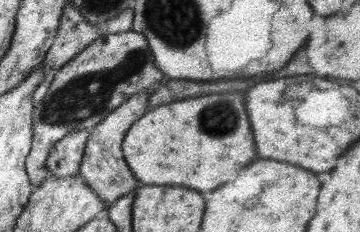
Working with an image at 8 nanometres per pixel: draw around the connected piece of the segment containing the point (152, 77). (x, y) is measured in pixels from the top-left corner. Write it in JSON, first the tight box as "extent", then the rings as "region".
{"extent":[26,30,166,185],"region":[[[131,30],[106,34],[93,41],[57,73],[43,102],[36,103],[33,113],[33,149],[26,165],[33,185],[43,185],[52,175],[47,168],[47,161],[58,141],[71,132],[95,128],[125,101],[139,92],[158,86],[164,79],[166,75],[155,62],[149,40],[141,32]]]}

